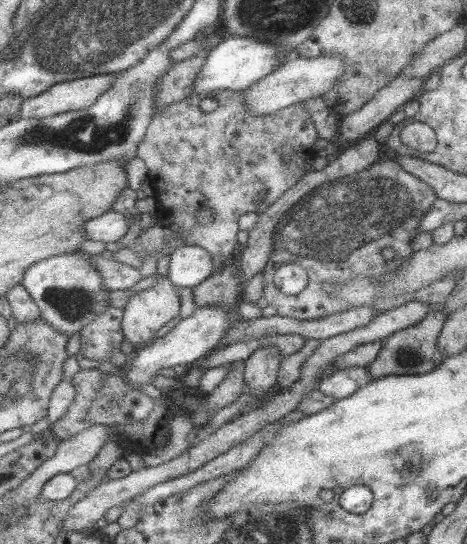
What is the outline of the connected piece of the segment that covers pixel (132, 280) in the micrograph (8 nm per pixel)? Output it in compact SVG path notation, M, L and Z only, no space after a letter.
M87 254L89 260L95 262L99 274L105 280L105 287L110 291L127 290L137 286L140 280L143 280L143 274L138 268L115 262L115 260L107 260L101 254Z

